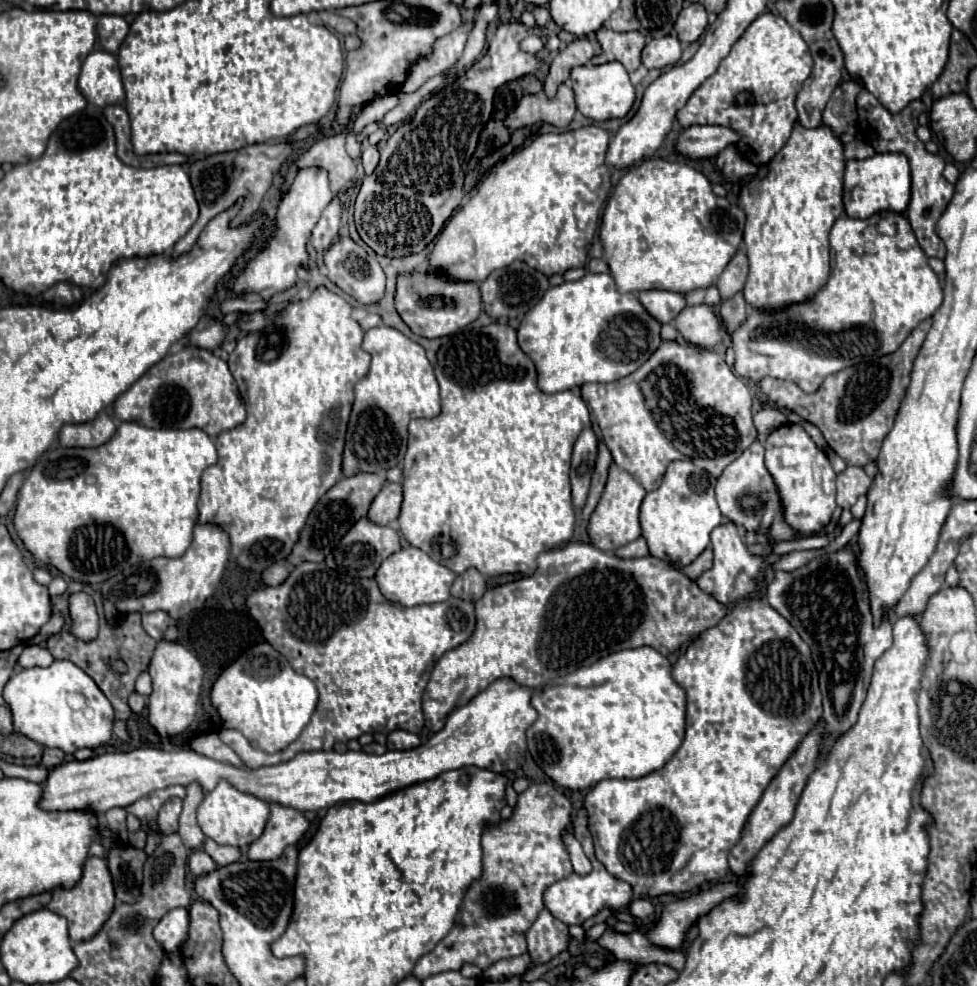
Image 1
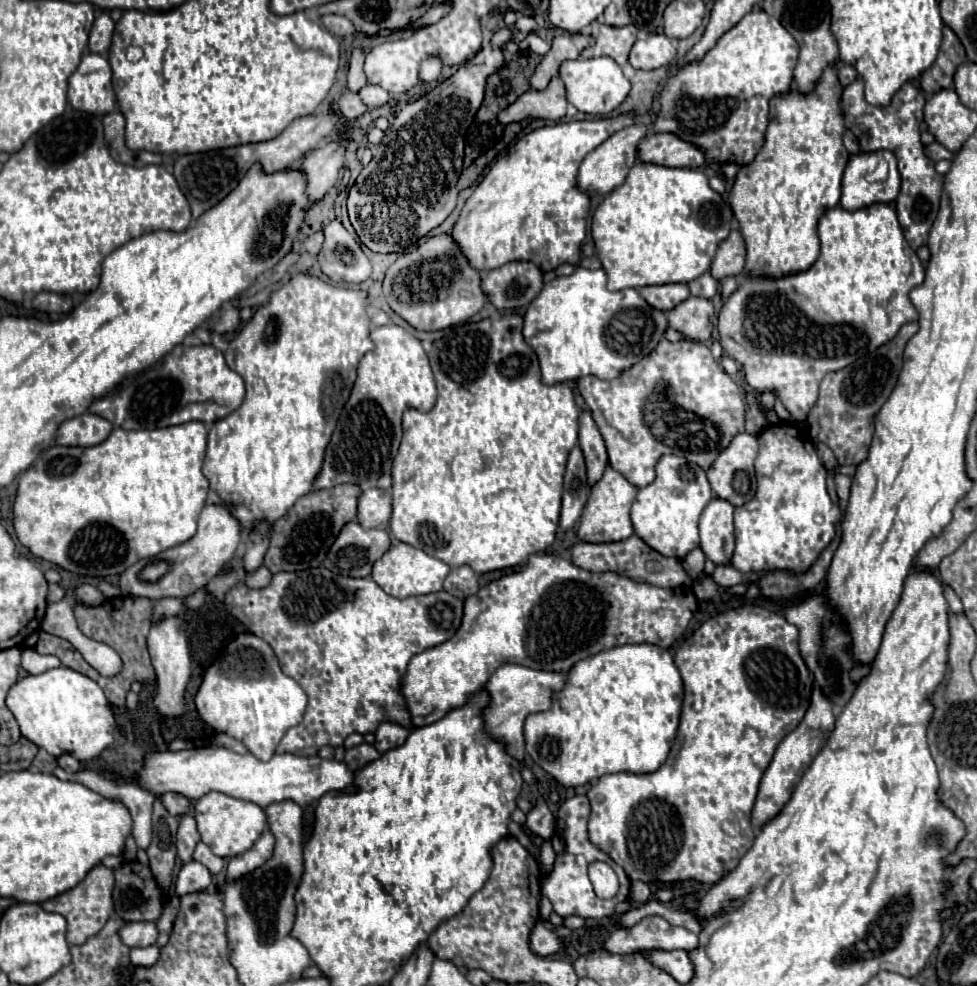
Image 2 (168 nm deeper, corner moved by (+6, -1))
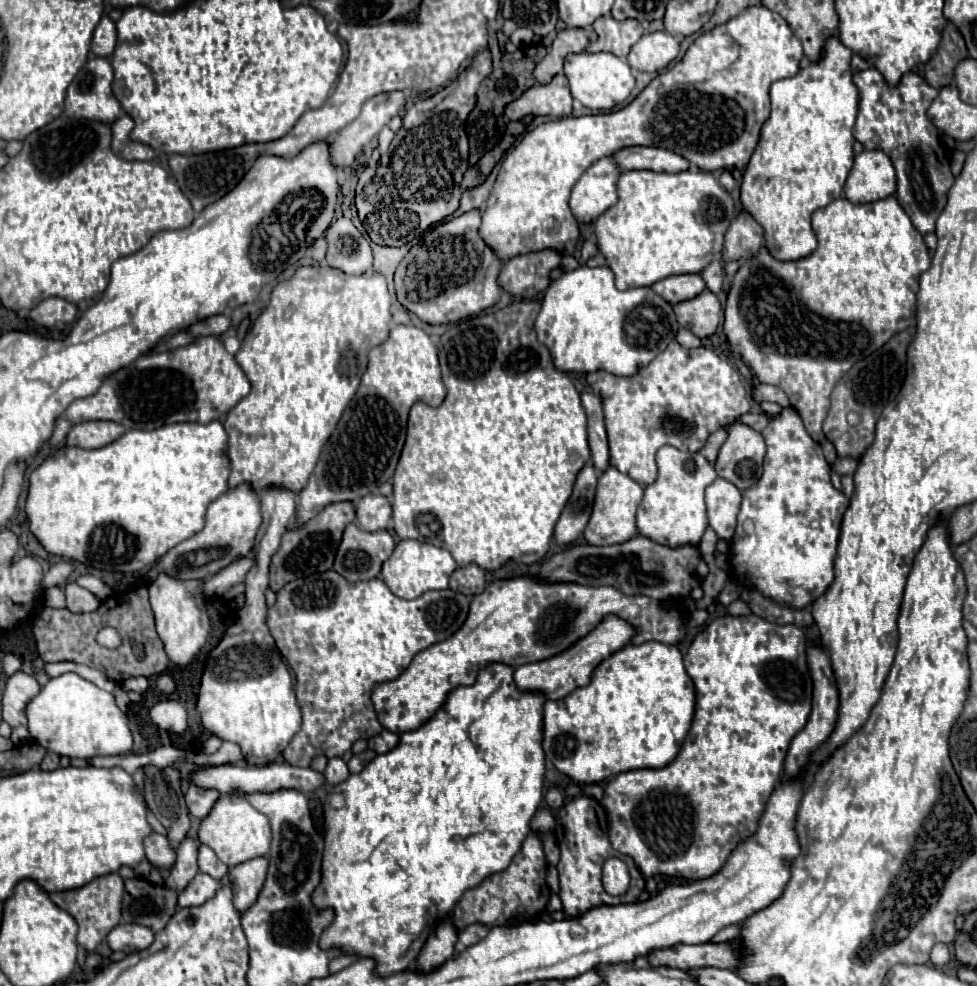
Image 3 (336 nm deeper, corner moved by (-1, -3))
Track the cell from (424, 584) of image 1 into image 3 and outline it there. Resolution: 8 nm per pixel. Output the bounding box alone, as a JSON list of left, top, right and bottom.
[381,540,457,598]

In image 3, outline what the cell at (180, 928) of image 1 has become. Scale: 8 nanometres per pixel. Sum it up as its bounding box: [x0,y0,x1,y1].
[107,924,153,954]

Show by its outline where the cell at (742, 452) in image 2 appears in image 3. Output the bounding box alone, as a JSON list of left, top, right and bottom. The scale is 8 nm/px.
[715,422,765,490]

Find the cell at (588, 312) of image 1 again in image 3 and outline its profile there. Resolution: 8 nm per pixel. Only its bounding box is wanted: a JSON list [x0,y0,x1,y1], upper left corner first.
[535,266,679,376]

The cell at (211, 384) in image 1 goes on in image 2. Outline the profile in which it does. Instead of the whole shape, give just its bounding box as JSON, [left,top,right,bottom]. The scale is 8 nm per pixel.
[90,344,244,428]

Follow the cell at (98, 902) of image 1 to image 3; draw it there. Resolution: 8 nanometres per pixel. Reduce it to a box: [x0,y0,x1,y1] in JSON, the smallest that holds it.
[51,874,123,952]

